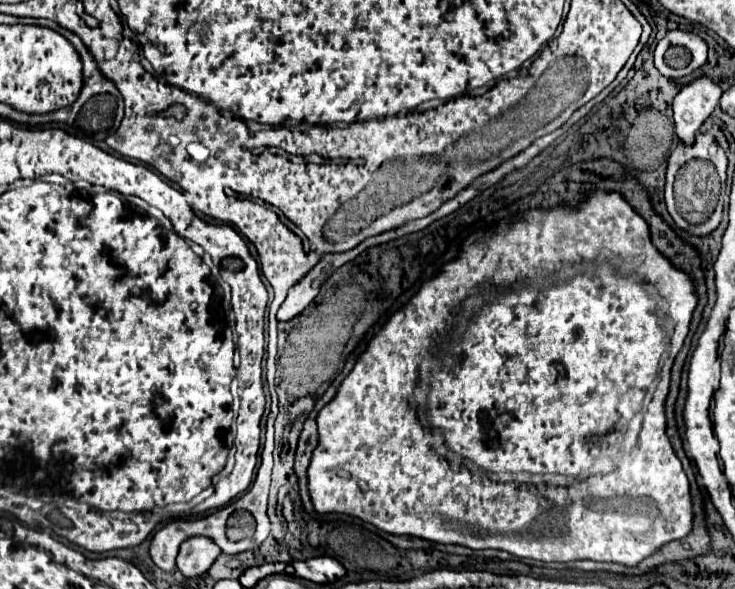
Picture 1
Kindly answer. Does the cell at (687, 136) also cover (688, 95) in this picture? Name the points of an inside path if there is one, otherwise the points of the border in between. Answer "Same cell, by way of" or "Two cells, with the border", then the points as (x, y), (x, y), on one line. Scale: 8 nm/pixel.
Same cell, by way of (690, 129)

